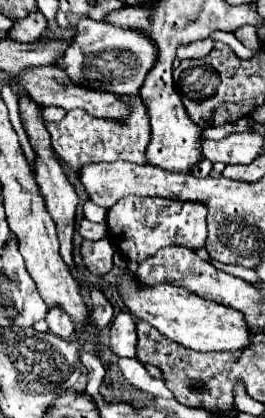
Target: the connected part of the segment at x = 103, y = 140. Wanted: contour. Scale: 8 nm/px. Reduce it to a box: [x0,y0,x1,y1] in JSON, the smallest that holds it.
[46,97,150,171]

